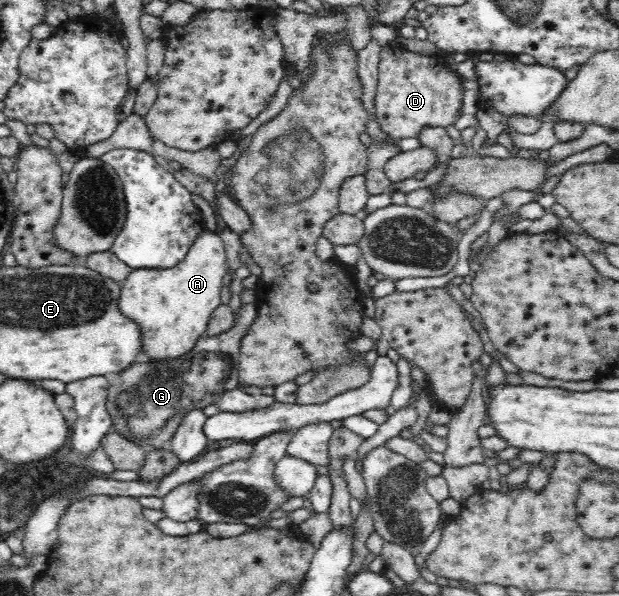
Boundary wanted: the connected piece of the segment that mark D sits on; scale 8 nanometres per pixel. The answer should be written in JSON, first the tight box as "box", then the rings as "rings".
{"box":[375,42,463,139],"rings":[[[389,42],[380,49],[375,95],[375,116],[386,136],[396,139],[416,138],[424,128],[453,126],[459,120],[459,112],[463,106],[463,83],[461,75],[446,67],[440,57],[422,56],[402,50],[402,46],[391,46]]]}

